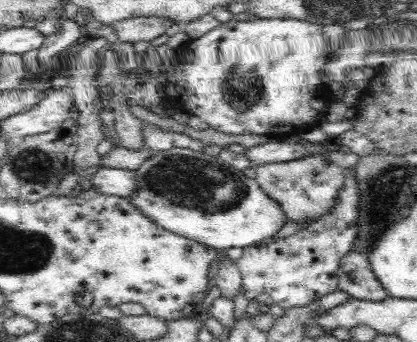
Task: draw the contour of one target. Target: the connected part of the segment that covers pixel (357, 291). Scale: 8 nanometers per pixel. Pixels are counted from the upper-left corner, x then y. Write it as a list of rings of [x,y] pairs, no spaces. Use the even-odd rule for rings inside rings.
[[[348,251],[340,260],[337,270],[339,290],[346,292],[348,297],[358,300],[380,302],[388,297],[386,288],[380,285],[366,255],[360,251]]]

